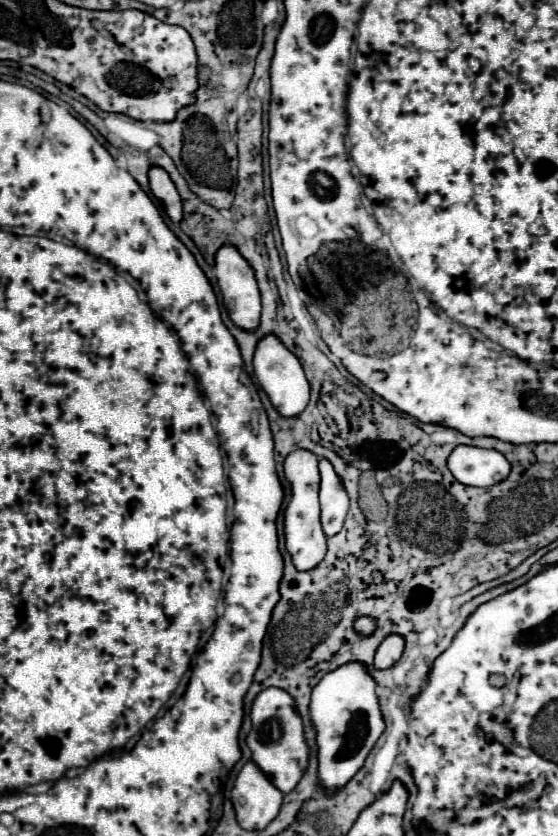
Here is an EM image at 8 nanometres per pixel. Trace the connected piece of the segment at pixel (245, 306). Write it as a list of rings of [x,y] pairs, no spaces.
[[[221,245],[217,255],[215,255],[215,275],[217,283],[223,295],[223,305],[229,311],[231,321],[247,331],[255,331],[259,325],[259,313],[261,313],[261,297],[259,297],[259,287],[255,281],[255,271],[247,263],[247,259],[237,251],[233,245]]]

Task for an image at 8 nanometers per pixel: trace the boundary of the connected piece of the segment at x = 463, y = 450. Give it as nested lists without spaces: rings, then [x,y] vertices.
[[[459,445],[447,459],[449,471],[463,485],[491,487],[507,479],[511,465],[509,461],[493,449],[479,449],[469,445]]]

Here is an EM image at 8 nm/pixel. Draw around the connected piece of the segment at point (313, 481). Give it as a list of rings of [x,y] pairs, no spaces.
[[[295,449],[293,453],[287,455],[285,465],[283,465],[285,477],[293,489],[291,503],[285,509],[285,545],[293,557],[293,565],[299,571],[309,571],[317,567],[325,559],[325,553],[327,553],[327,537],[321,527],[321,505],[319,505],[321,475],[319,475],[317,463],[319,459],[311,451]]]

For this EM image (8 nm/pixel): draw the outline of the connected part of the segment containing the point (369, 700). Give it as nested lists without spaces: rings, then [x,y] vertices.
[[[345,663],[337,667],[313,689],[311,719],[317,729],[319,781],[329,793],[343,787],[363,767],[365,757],[385,729],[375,689],[377,683],[369,671],[365,671],[363,663]]]

